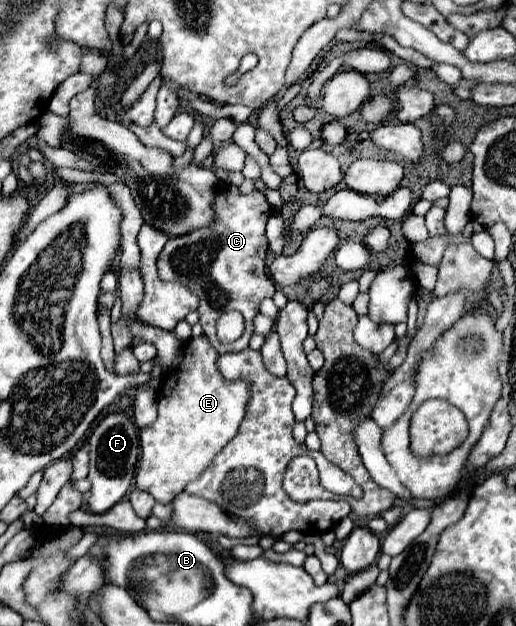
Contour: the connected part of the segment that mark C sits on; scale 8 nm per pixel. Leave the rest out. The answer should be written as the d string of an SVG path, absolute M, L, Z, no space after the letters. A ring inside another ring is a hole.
M220 191L216 197L214 225L190 235L170 239L158 257L158 275L162 281L176 281L190 287L200 297L200 325L212 347L222 353L238 353L248 347L252 337L252 319L258 313L262 299L276 293L274 283L266 277L266 251L268 241L264 235L266 221L272 213L268 201L260 191L250 195L230 195ZM240 311L244 315L244 333L238 341L224 345L216 337L216 321L222 313Z

